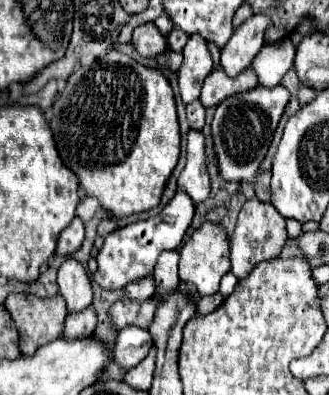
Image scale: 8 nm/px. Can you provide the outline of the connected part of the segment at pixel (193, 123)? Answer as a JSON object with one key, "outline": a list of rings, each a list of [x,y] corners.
{"outline":[[[200,99],[192,101],[190,105],[186,105],[186,117],[188,117],[190,129],[196,129],[196,131],[200,131],[200,129],[204,127],[204,107],[202,107]]]}

